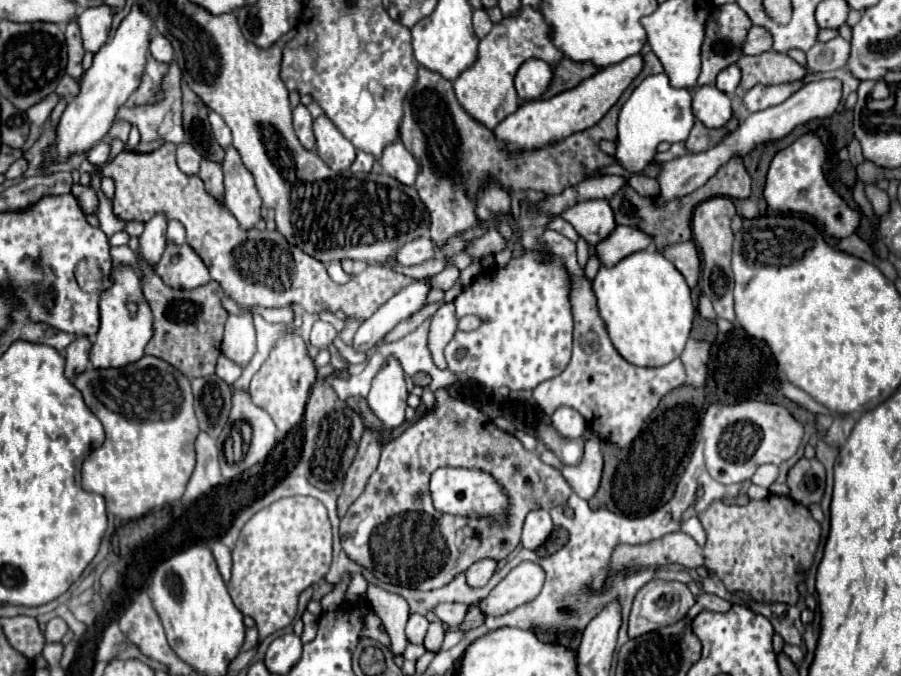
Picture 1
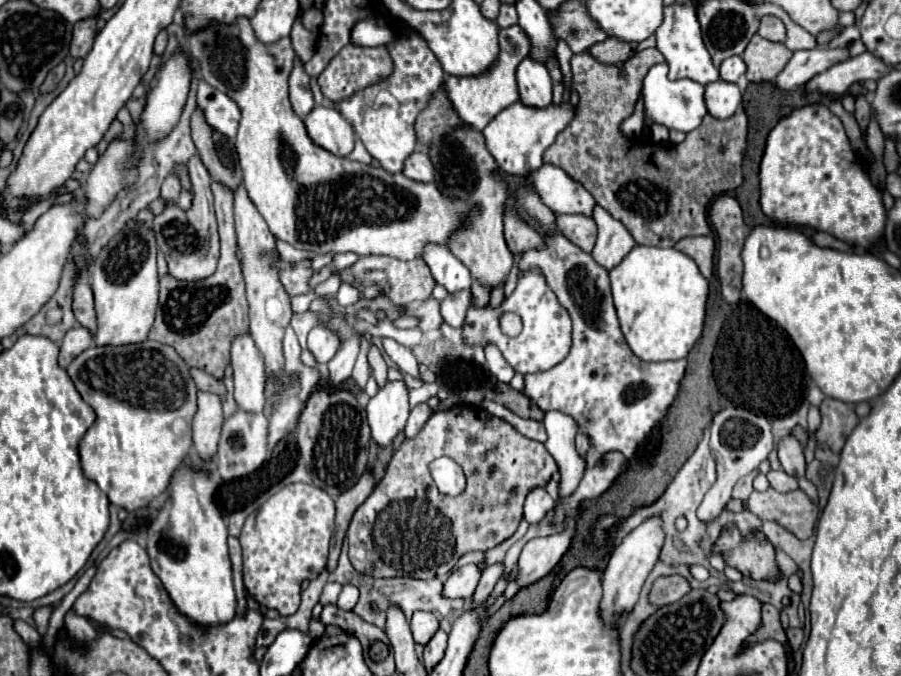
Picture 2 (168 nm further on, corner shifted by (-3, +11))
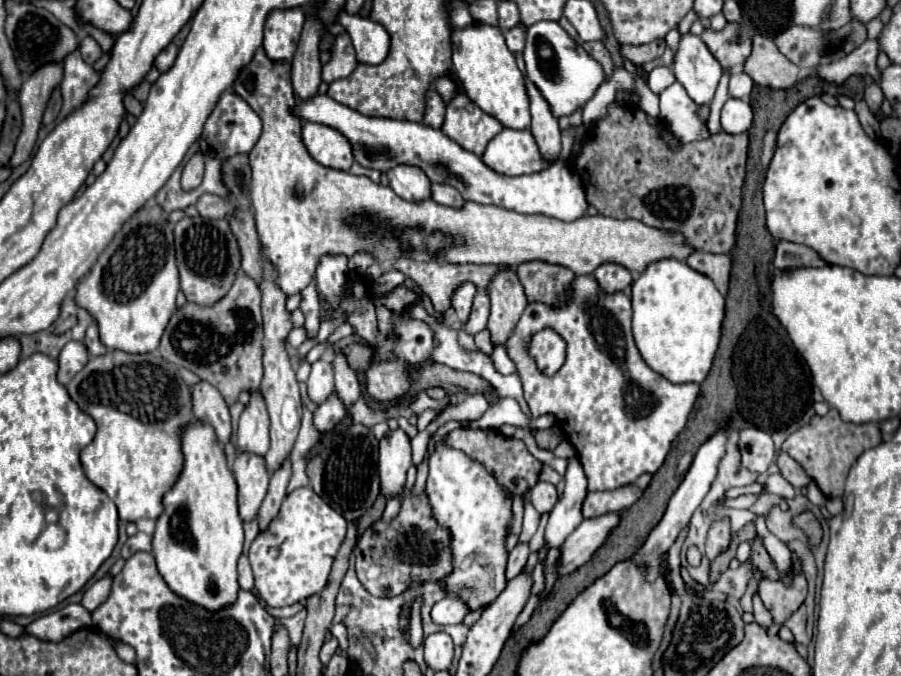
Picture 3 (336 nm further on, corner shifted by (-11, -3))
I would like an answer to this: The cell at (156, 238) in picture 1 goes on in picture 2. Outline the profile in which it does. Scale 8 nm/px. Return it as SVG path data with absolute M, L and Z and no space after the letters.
M169 173L167 179L161 185L161 199L165 201L165 207L173 207L175 201L177 201L177 197L179 197L179 193L181 193L179 179L173 173Z

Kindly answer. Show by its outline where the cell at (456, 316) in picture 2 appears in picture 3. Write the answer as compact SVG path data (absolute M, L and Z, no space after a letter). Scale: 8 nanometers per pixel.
M477 291L475 301L473 301L473 311L471 311L471 319L463 325L463 329L469 335L475 335L479 331L483 331L487 327L487 319L489 319L489 295L485 291Z

